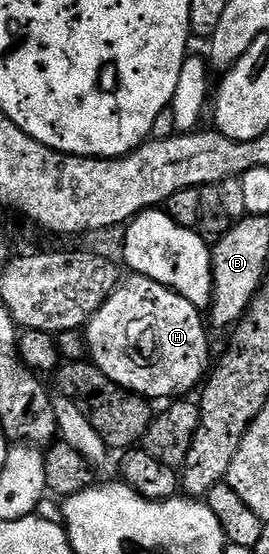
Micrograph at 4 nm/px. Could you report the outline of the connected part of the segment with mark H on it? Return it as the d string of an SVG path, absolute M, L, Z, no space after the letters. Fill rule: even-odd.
M129 274L88 321L88 359L110 381L149 401L187 396L187 391L195 392L205 382L210 371L209 328L200 315L201 308L169 287L145 275Z

